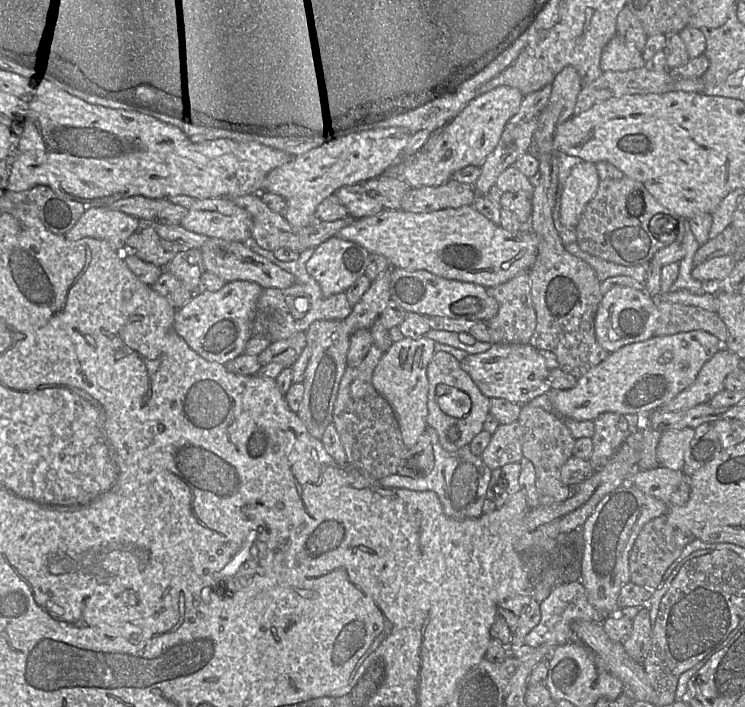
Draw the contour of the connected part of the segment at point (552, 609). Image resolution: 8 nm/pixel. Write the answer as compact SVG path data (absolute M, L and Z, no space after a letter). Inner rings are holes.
M581 581L561 582L557 584L551 594L541 603L541 620L525 638L525 644L537 648L548 644L553 647L573 642L571 630L572 622L587 620L602 623L608 616L604 616L588 601L587 593Z

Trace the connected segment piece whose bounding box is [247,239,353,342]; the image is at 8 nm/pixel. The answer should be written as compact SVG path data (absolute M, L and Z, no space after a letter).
M252 239L247 245L257 254L265 257L282 269L293 274L295 283L285 289L264 288L256 304L256 312L252 322L252 336L264 335L271 342L287 339L295 333L306 332L310 325L318 320L343 321L352 312L353 306L347 299L346 292L325 297L319 283L308 273L306 265L315 248L308 248L300 253L297 260L284 262L277 259L274 253L256 244Z

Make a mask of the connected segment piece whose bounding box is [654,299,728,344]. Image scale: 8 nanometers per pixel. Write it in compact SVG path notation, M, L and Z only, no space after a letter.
M657 299L657 308L659 317L654 334L656 336L703 330L716 336L722 344L728 337L727 326L717 312L662 299Z

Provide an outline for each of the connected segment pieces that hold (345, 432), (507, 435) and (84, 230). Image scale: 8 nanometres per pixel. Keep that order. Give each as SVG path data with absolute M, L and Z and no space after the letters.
M372 344L358 366L347 366L340 382L333 412L333 423L342 440L348 464L375 479L396 474L401 460L408 451L392 407L372 383L374 369L383 354L378 346Z
M519 421L500 424L481 458L491 470L509 463L519 463L524 458L523 443L524 432Z
M110 206L89 207L65 236L77 241L96 238L107 241L115 250L125 253L127 239L139 231L142 222Z

